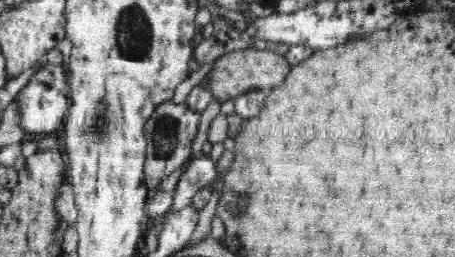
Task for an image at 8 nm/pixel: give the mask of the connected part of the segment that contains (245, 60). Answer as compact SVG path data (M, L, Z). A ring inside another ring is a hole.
M248 47L243 50L234 50L220 57L206 74L205 80L214 94L214 101L219 101L221 104L228 99L234 100L250 90L267 92L274 87L280 87L286 81L290 71L292 71L292 65L288 63L285 55L278 55L278 53L267 49L257 50L255 47Z

